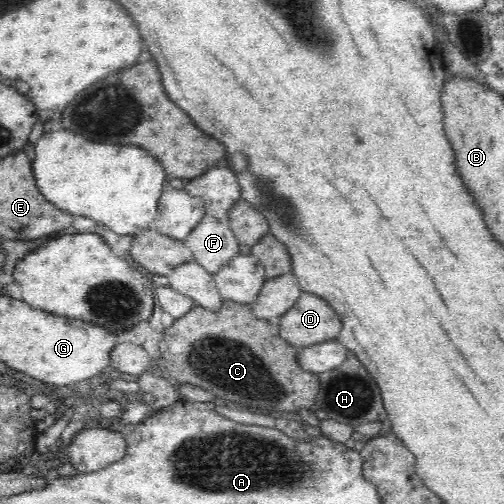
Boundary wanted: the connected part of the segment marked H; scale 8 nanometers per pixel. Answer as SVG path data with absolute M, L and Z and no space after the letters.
M349 351L346 362L342 366L330 372L322 372L320 376L320 408L328 414L328 419L336 422L344 423L352 428L358 429L367 422L382 422L388 418L384 404L382 404L382 396L380 396L380 388L374 382L374 378L366 372L366 368L358 362L358 358Z

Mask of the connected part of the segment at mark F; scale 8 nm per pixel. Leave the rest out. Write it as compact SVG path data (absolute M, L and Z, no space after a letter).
M204 215L183 242L192 250L193 260L212 275L240 255L239 240L230 228L229 221L210 215Z

